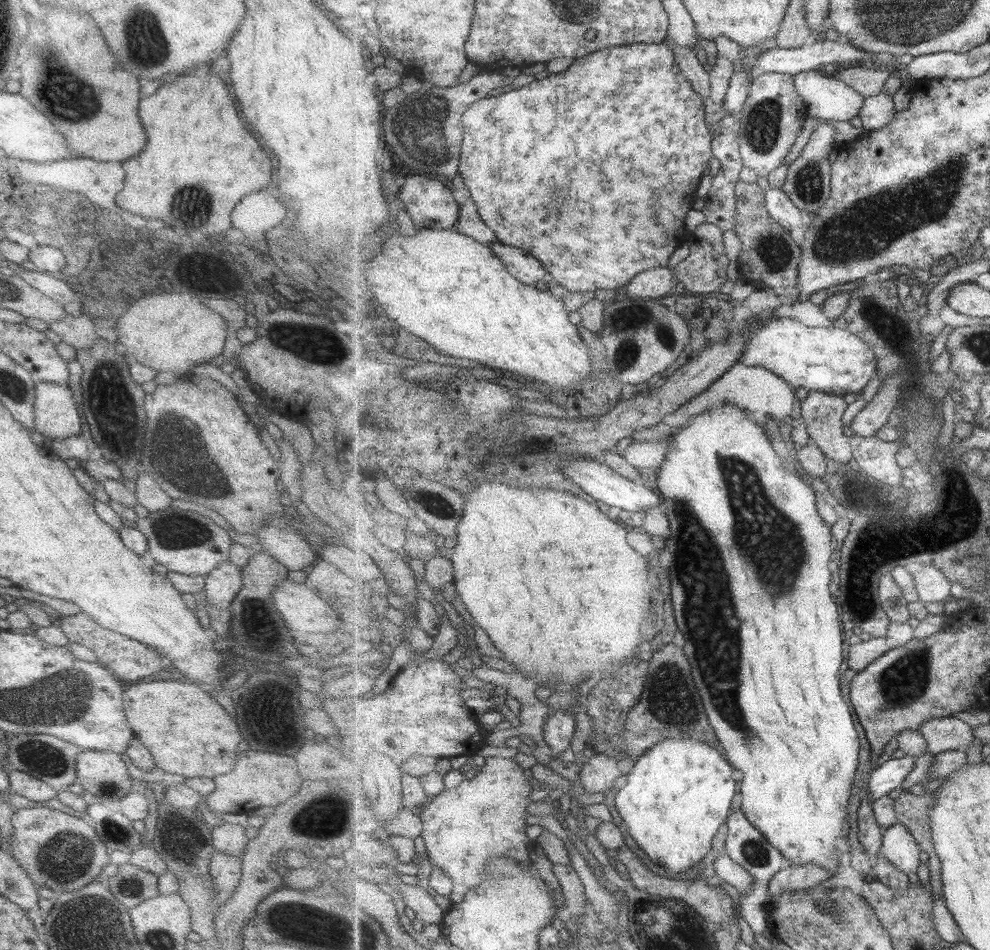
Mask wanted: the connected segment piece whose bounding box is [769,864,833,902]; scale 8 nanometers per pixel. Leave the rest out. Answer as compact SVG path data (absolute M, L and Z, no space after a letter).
M806 864L805 867L796 865L785 867L778 872L770 882L770 900L781 900L784 892L796 894L797 890L808 890L821 885L823 880L832 877L826 868L816 864Z

